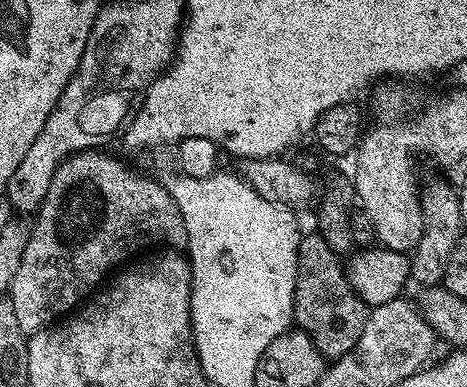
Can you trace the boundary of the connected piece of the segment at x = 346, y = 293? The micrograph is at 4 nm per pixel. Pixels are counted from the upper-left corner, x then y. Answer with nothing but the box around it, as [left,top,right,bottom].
[294,231,369,359]

